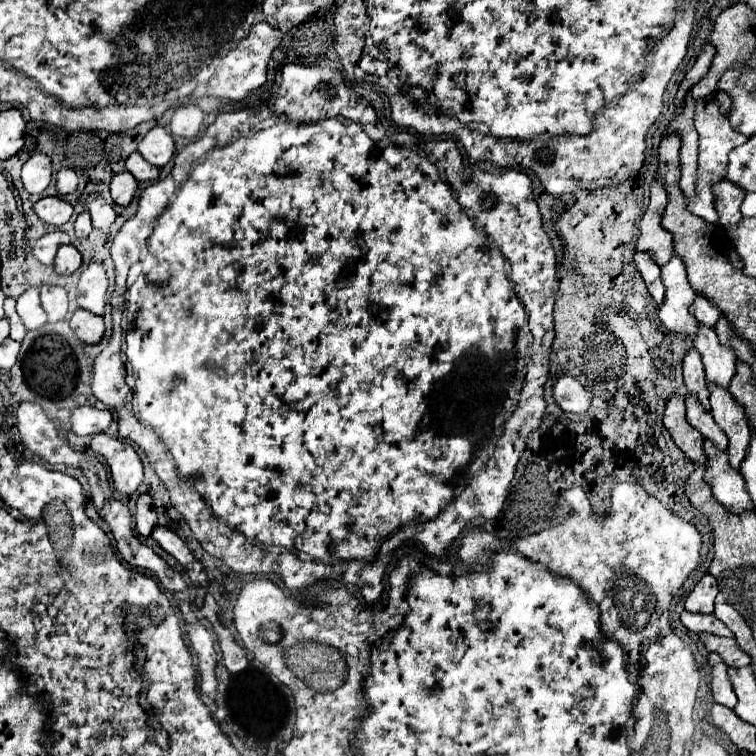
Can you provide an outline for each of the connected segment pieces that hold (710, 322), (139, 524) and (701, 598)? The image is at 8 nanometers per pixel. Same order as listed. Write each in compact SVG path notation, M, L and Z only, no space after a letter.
M695 299L693 301L693 307L691 307L691 313L693 317L701 323L701 325L707 325L707 327L715 327L719 317L721 317L721 311L717 311L717 307L713 307L711 303L707 303L707 299Z
M147 493L139 495L137 499L137 511L135 511L135 529L139 535L143 537L149 537L151 535L151 529L155 527L157 523L157 515L153 511L153 505L151 505L151 497Z
M705 575L695 589L685 599L685 611L691 613L713 613L713 599L717 597L717 579L713 575Z

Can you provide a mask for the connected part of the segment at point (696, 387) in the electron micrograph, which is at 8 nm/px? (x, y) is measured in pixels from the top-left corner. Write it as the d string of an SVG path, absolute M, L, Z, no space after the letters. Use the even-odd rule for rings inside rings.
M691 349L683 359L683 379L687 391L699 399L705 411L709 411L709 391L705 385L705 371L703 371L701 355L697 355L695 349Z

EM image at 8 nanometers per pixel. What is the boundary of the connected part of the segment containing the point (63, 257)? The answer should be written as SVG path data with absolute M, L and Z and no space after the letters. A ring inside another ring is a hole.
M63 245L55 255L55 271L59 275L73 275L81 265L81 253L73 245Z

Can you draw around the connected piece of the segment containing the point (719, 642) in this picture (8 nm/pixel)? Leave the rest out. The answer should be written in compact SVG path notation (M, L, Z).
M701 633L699 639L705 643L709 653L719 653L721 659L725 661L727 667L745 667L751 663L749 655L745 655L739 647L735 639L727 639L727 637L715 637L711 633Z

